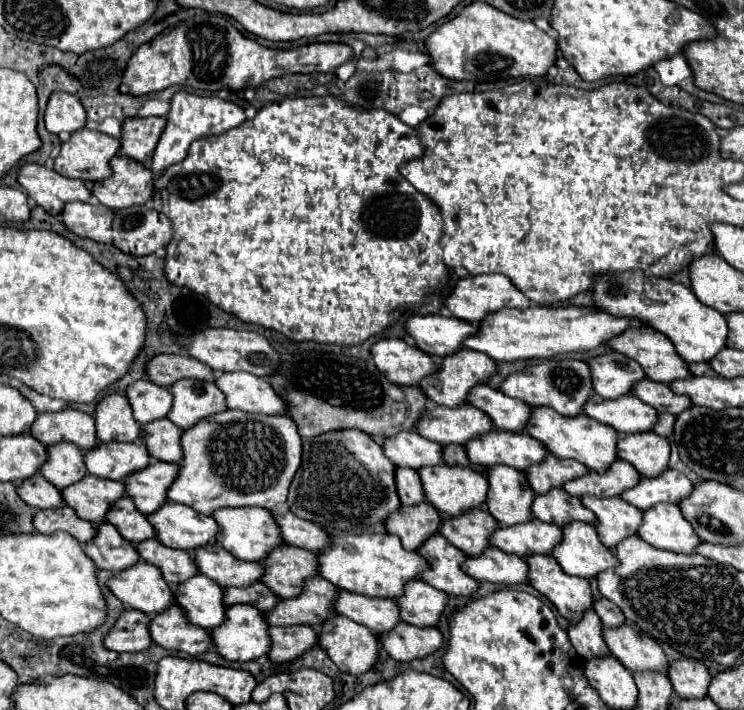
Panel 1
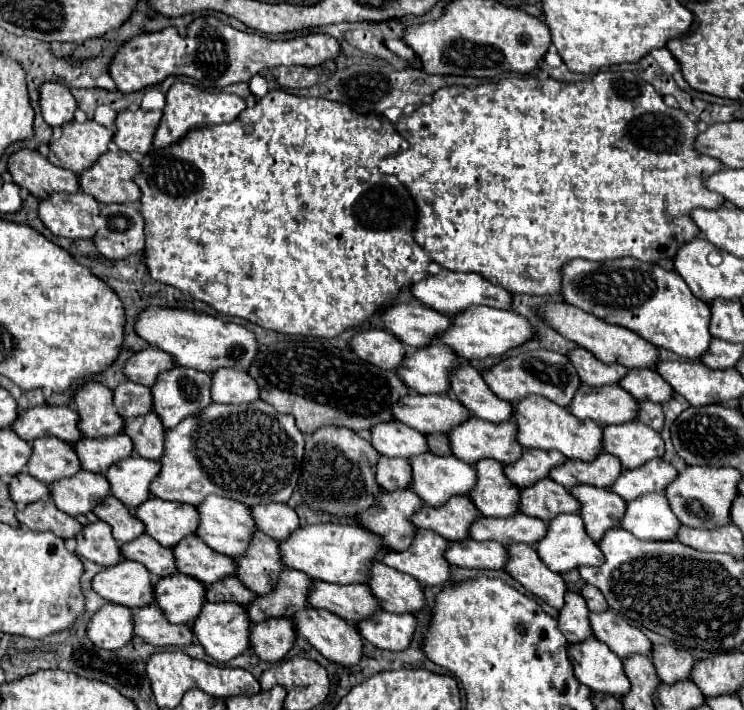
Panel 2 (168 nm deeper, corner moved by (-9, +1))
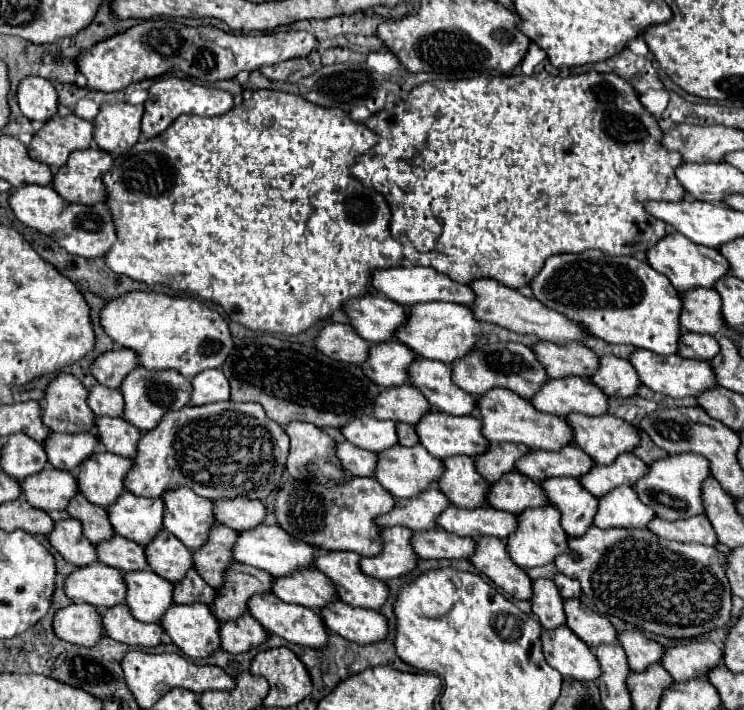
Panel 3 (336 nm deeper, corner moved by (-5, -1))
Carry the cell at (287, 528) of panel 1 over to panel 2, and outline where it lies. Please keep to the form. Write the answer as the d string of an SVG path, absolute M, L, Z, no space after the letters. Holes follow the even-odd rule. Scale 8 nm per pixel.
M268 503L252 507L252 515L260 531L274 537L276 541L284 541L292 531L300 527L300 517L296 511L284 503Z

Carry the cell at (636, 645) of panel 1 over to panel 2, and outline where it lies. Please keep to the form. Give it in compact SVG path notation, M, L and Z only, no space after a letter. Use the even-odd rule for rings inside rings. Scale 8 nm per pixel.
M616 611L592 613L590 615L594 637L606 643L620 659L628 659L632 655L648 655L652 653L652 641L634 625L630 625Z

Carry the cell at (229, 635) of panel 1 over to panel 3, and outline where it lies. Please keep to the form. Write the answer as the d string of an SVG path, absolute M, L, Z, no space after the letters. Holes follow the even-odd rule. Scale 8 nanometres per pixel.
M172 605L172 609L160 617L160 625L172 643L192 659L208 657L220 647L220 623L208 605Z

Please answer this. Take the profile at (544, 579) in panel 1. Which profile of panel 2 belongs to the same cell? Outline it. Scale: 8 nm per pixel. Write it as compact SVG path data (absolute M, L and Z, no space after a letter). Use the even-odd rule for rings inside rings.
M516 543L508 547L510 561L506 571L520 581L530 593L552 605L554 609L564 607L564 595L568 593L568 585L560 573L548 571L548 565L536 555L536 549L524 543Z

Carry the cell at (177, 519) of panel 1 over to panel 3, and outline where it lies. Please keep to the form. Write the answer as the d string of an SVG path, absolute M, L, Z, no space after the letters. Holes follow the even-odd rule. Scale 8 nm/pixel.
M124 491L108 509L108 521L116 535L146 545L162 529L164 501L148 499Z

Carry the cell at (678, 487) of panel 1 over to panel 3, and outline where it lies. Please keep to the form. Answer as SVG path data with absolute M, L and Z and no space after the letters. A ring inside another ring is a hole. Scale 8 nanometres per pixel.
M624 453L612 465L594 465L592 473L586 473L578 481L582 481L588 493L602 497L616 485L634 485L634 481L640 479L646 473L646 469L648 465L636 455Z

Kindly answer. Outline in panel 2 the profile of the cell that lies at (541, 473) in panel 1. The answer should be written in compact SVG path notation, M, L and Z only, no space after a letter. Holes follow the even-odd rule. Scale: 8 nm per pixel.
M526 449L516 463L504 467L504 473L518 487L532 487L532 483L550 477L550 471L564 465L564 461L566 457L560 455L560 451Z

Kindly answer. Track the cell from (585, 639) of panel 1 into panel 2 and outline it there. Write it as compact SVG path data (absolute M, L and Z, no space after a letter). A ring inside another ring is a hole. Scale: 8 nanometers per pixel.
M568 591L566 605L560 611L558 625L568 643L582 643L584 639L592 639L592 627L588 623L590 609L580 593Z

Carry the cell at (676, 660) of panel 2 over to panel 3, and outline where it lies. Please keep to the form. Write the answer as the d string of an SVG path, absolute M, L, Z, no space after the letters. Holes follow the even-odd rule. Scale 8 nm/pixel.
M640 629L620 631L618 641L628 657L628 665L632 671L644 671L650 663L658 663L664 653L664 647L648 639Z

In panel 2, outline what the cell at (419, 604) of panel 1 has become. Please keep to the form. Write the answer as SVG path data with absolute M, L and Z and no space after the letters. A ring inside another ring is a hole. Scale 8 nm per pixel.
M374 563L370 571L370 589L378 597L384 611L390 613L418 613L426 607L422 585L384 563Z

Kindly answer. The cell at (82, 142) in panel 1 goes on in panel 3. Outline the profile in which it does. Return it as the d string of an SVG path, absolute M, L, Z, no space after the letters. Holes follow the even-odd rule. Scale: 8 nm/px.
M76 115L48 119L44 127L36 133L36 137L32 137L28 145L28 155L52 169L58 169L66 163L72 151L90 147L92 131L92 123Z

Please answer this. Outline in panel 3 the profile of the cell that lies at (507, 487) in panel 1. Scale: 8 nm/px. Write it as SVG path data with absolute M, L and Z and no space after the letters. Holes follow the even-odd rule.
M448 457L444 459L444 477L438 481L438 489L462 509L476 509L486 505L490 483L476 473L472 457Z

